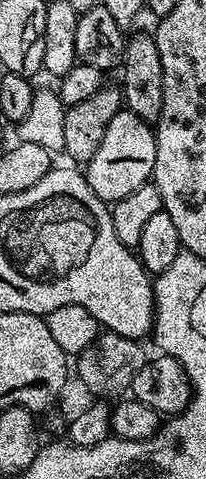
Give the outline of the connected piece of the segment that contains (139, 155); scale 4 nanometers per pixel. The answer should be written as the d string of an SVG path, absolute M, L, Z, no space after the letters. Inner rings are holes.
M126 110L113 114L113 122L109 122L105 130L105 138L101 138L101 146L97 146L97 154L87 161L85 165L85 175L93 194L105 202L114 202L125 198L125 194L133 194L137 186L148 183L152 179L155 170L155 159L157 158L157 146L155 145L155 129L150 123L137 114Z

